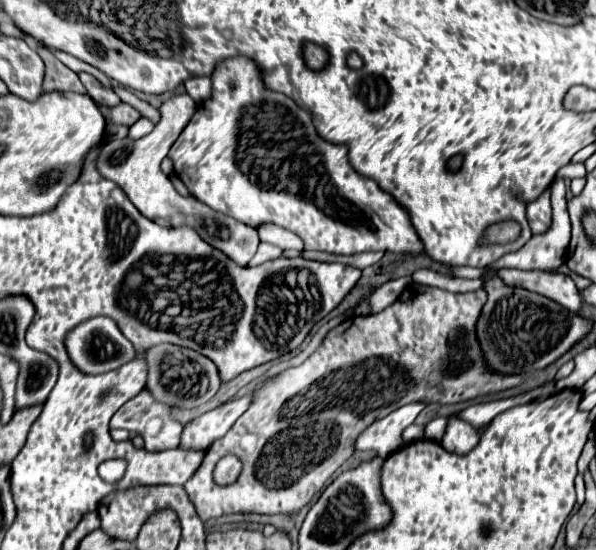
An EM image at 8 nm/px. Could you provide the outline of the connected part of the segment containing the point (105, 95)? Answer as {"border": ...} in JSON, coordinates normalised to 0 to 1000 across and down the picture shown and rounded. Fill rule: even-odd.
{"border":[[[133,133],[133,144],[136,144],[136,151],[143,155],[146,169],[156,176],[156,184],[163,184],[163,187],[169,187],[169,191],[200,191],[200,187],[203,187],[203,180],[193,173],[193,165],[173,158],[156,136],[149,136],[149,133]]]}

